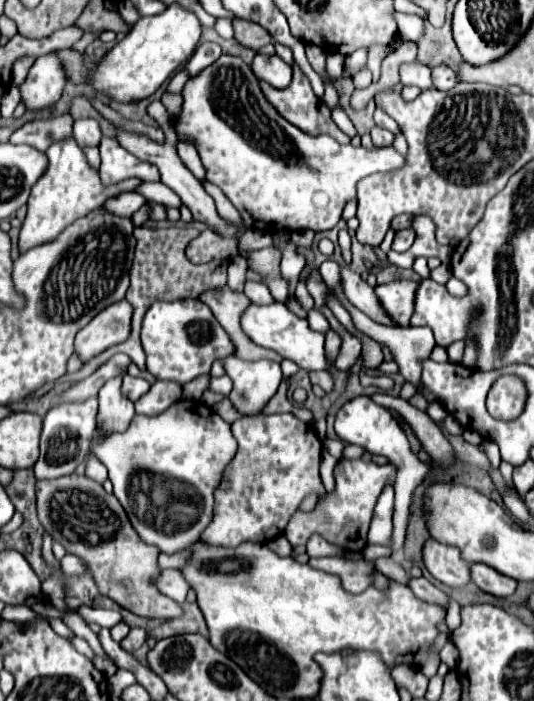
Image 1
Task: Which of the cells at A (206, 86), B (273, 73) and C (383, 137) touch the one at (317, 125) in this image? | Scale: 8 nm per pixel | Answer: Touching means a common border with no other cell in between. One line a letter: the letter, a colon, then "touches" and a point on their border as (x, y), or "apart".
A: touches (294, 124)
B: touches (279, 88)
C: apart

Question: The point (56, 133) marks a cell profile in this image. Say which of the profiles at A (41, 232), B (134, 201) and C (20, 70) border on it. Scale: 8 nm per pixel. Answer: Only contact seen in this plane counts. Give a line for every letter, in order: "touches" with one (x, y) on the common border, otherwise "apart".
A: touches (58, 140)
B: apart
C: apart

